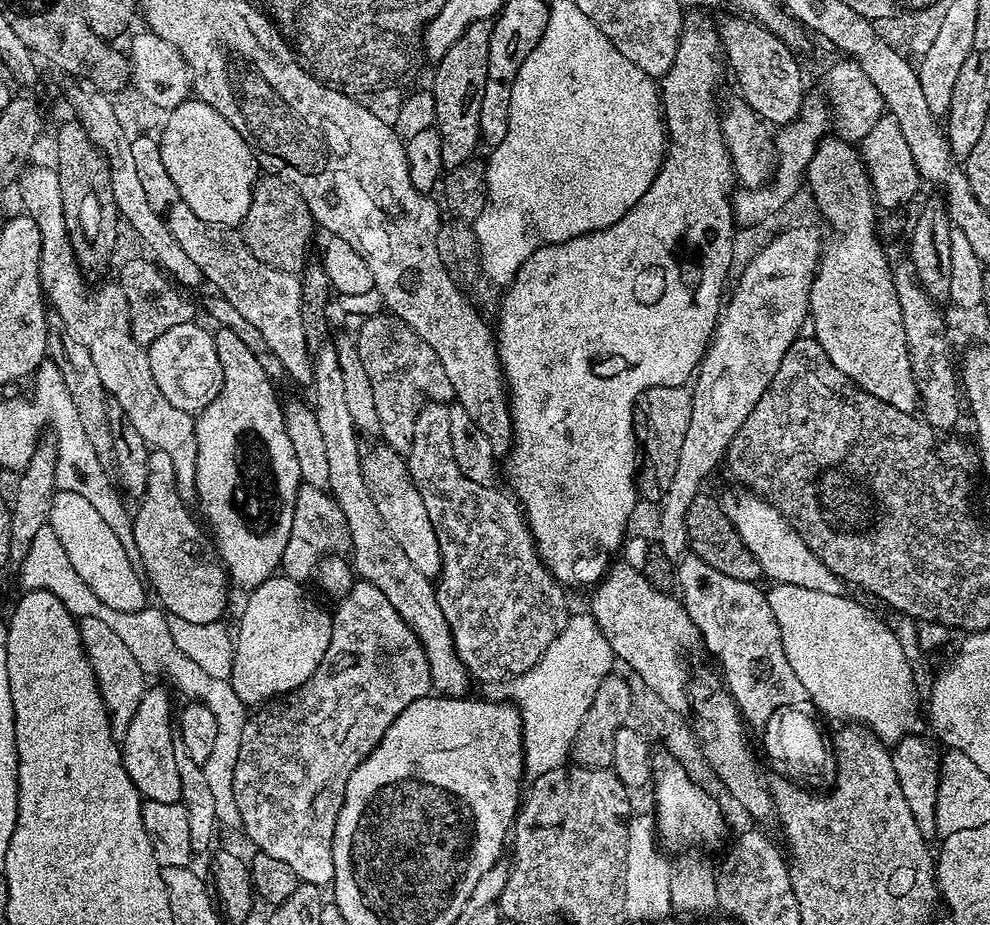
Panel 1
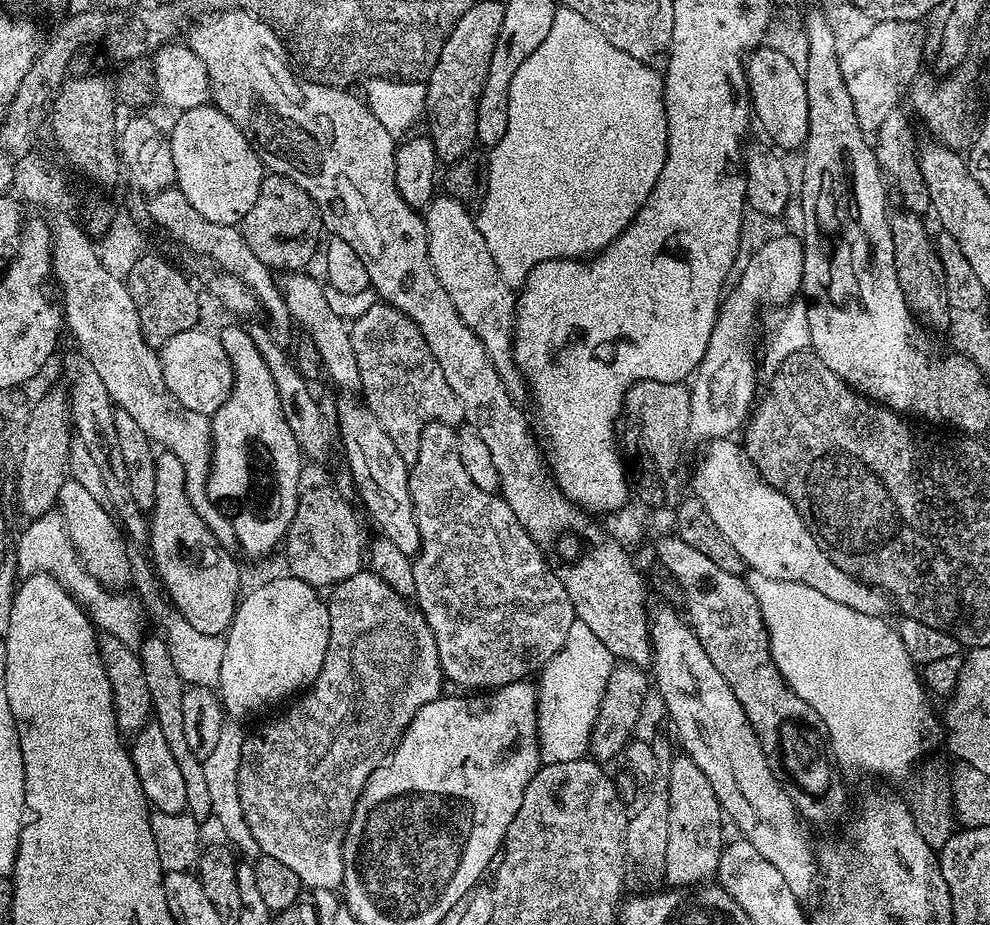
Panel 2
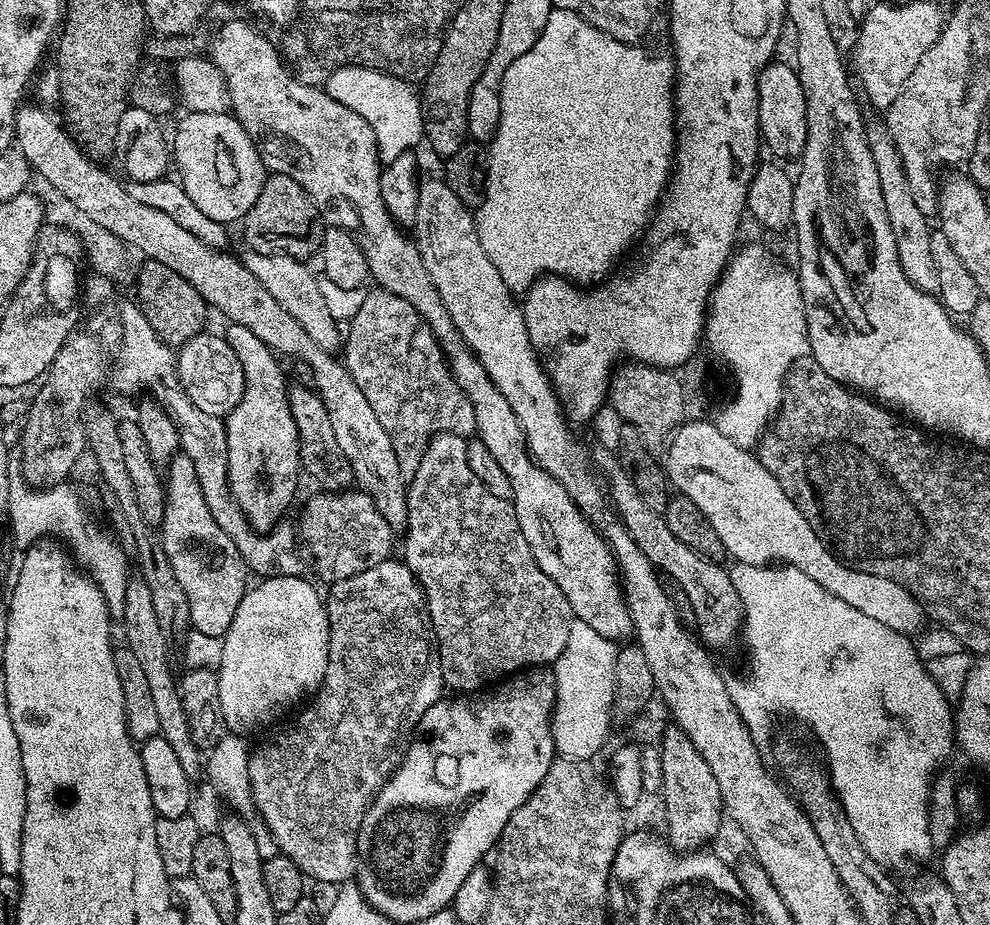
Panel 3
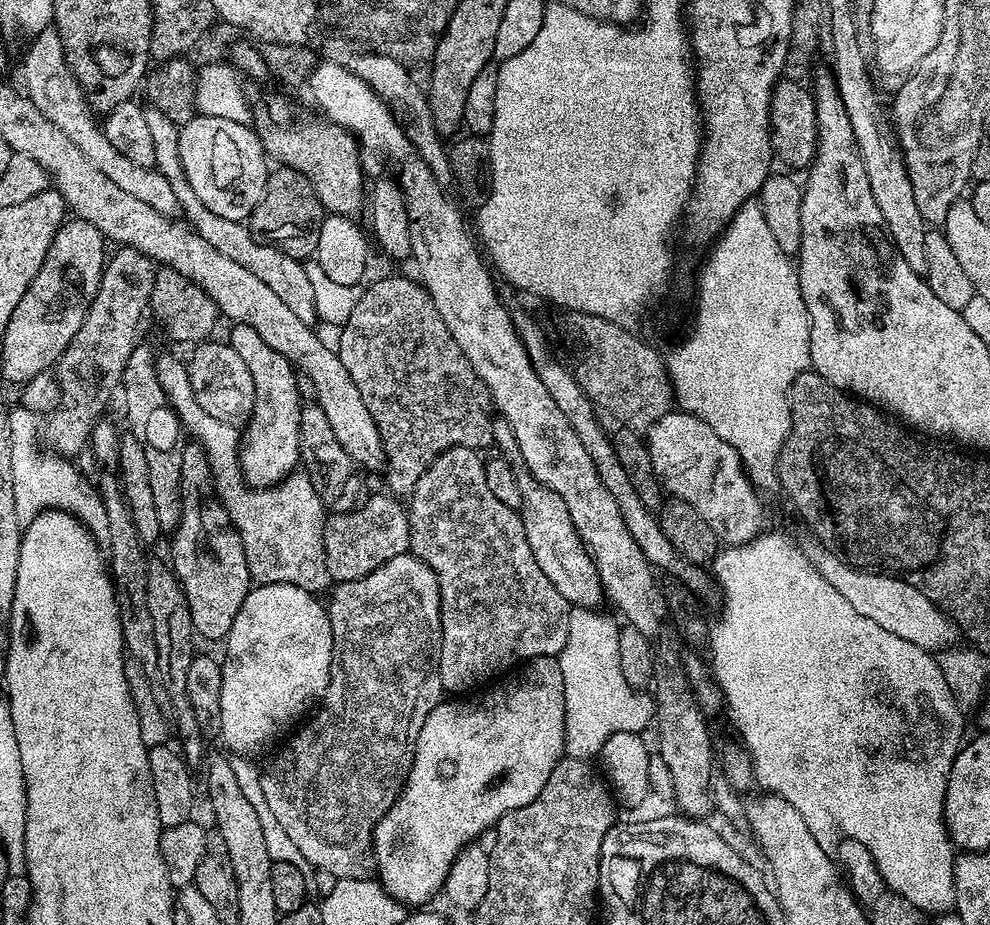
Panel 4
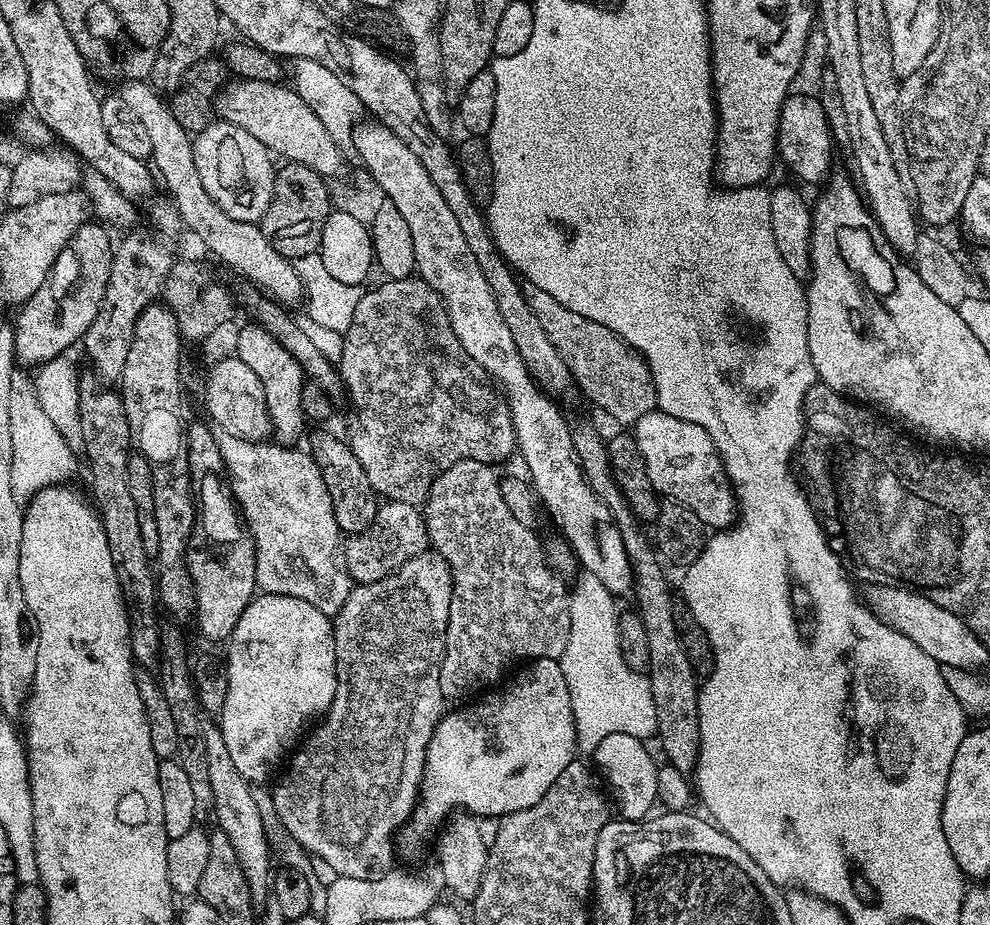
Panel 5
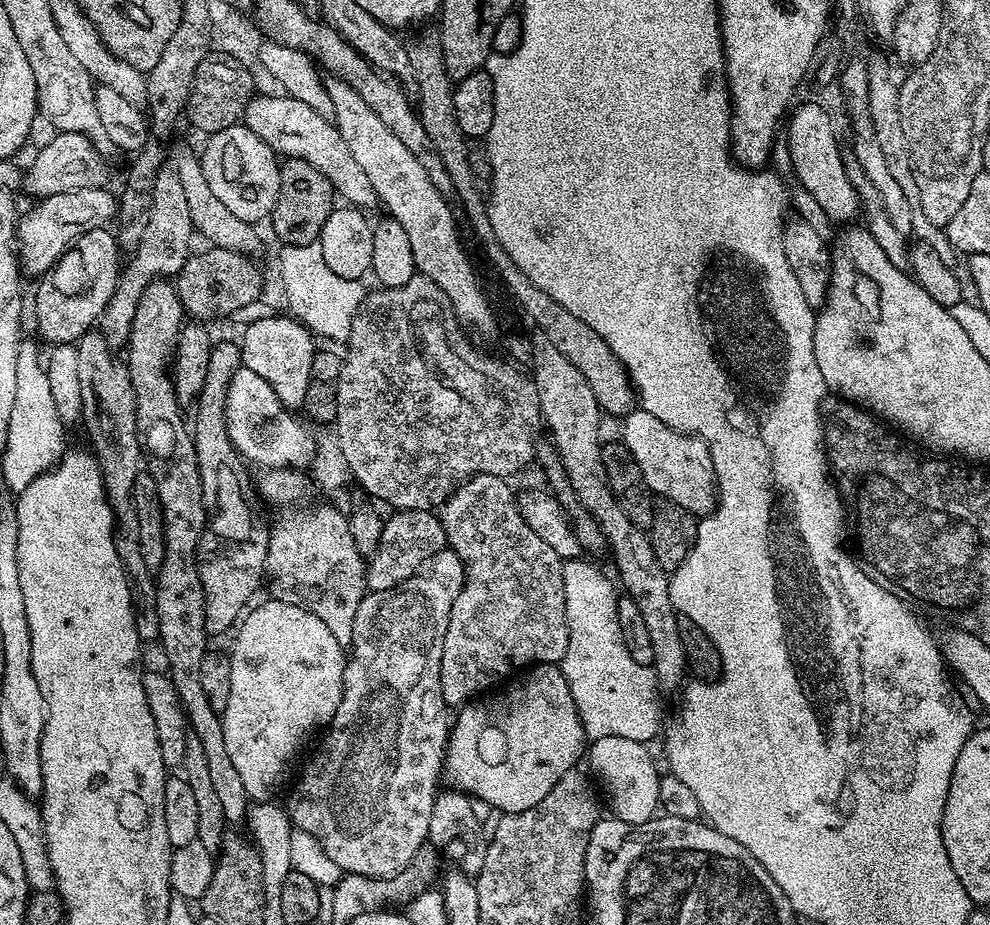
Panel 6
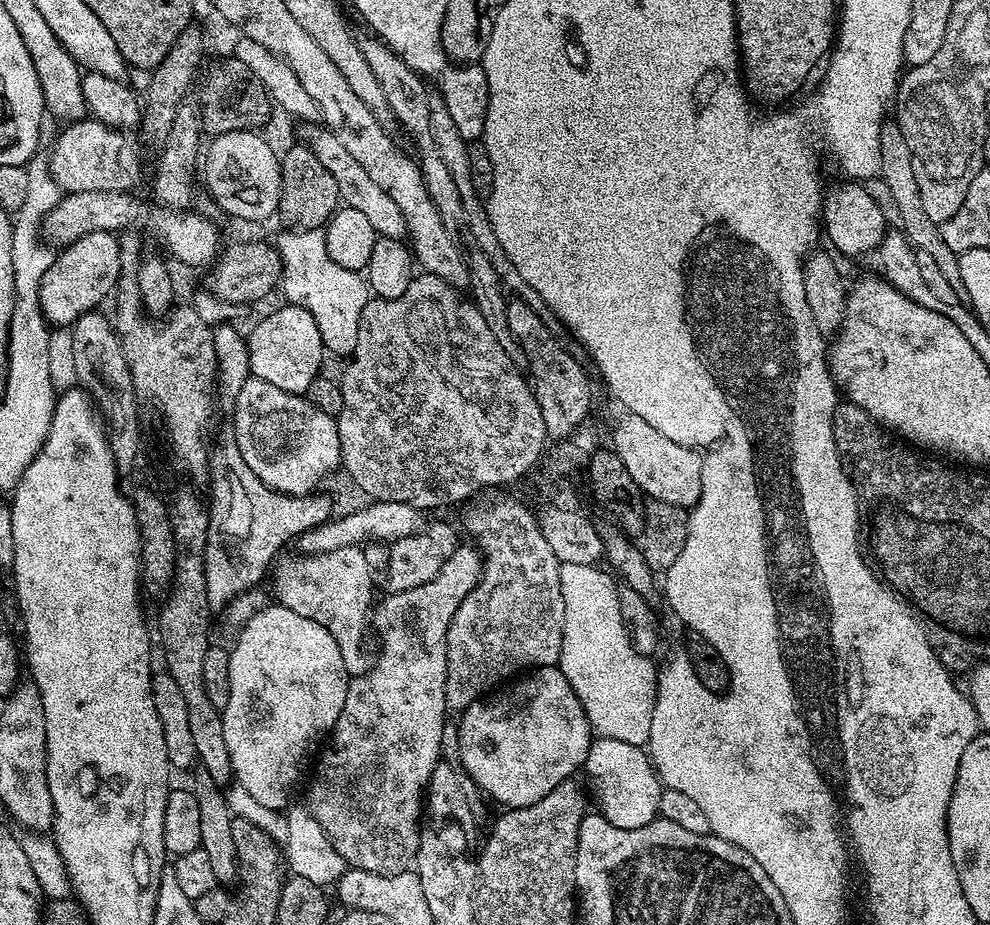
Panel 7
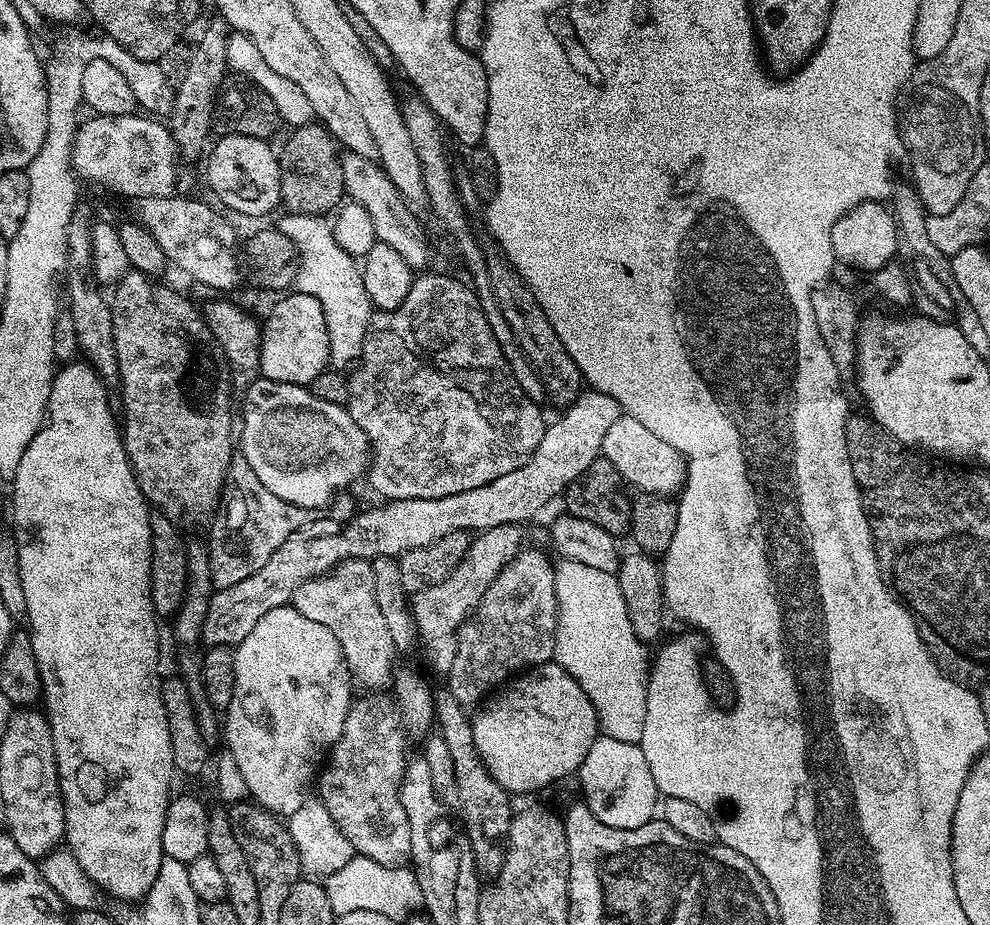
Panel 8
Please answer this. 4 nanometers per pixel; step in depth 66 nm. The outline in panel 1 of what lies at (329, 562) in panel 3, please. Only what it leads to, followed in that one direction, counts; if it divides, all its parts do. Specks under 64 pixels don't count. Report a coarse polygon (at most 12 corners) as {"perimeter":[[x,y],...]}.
{"perimeter":[[301,483],[280,559],[311,581],[323,557],[347,553],[346,518],[325,489]]}

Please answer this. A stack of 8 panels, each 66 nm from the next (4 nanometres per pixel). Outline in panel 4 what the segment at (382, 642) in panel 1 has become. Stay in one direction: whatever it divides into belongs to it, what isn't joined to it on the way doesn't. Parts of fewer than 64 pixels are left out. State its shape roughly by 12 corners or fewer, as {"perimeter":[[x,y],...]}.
{"perimeter":[[341,580],[322,703],[260,773],[317,872],[365,875],[442,702],[440,587]]}

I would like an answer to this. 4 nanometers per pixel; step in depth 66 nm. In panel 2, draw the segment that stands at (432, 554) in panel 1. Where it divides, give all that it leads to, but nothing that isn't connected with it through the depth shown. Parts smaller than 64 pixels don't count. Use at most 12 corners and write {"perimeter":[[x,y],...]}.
{"perimeter":[[363,399],[335,401],[355,495],[415,557],[409,461]]}

